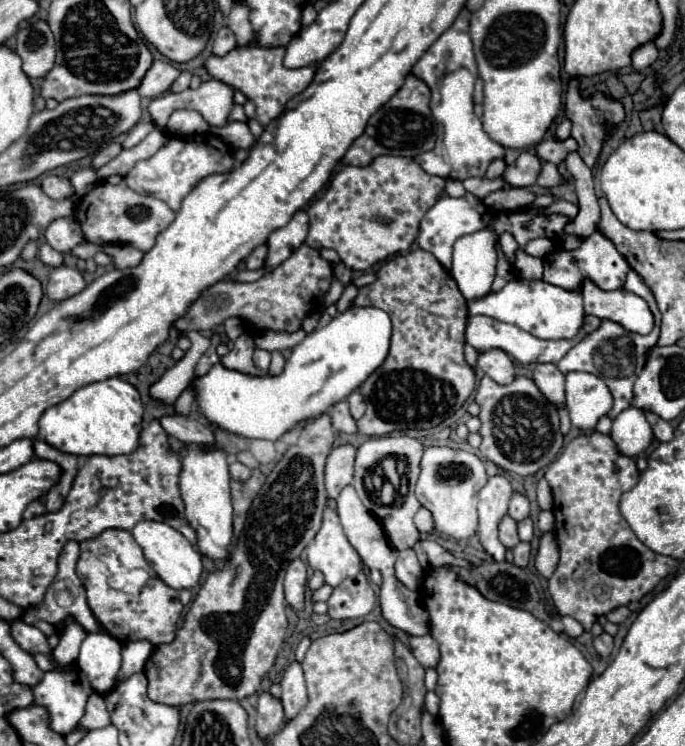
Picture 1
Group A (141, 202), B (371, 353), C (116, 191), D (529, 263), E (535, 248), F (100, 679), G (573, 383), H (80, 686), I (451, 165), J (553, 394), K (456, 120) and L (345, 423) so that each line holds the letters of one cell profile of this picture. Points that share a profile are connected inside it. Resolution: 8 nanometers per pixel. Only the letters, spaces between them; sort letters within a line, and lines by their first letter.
A C
B
D
E
F
G
H
I K
J
L

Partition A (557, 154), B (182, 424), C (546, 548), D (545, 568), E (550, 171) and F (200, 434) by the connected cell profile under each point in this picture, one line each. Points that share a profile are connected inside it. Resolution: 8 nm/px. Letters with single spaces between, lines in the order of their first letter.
A
B F
C D
E

